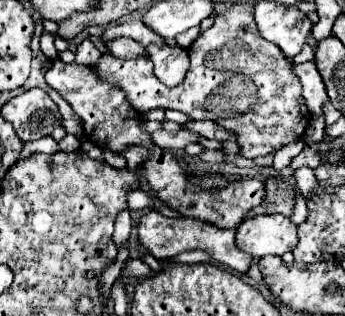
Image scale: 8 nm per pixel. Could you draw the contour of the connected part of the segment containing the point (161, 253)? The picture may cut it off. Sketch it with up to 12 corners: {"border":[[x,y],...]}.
{"border":[[154,208],[138,222],[140,244],[158,260],[200,248],[246,272],[252,256],[232,228]]}

